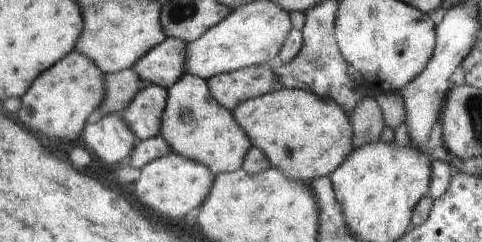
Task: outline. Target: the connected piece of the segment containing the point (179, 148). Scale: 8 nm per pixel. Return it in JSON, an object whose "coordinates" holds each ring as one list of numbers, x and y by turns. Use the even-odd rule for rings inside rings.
{"coordinates":[[188,73,180,80,177,80,172,88,168,89,168,94,167,107,165,108,163,124,161,125,161,135,170,144,172,153,206,164,215,175,240,170,247,151,252,148,251,141,240,130,240,123,236,122,233,111,224,108,224,106,216,102,216,98,212,96,209,88,208,80]]}

